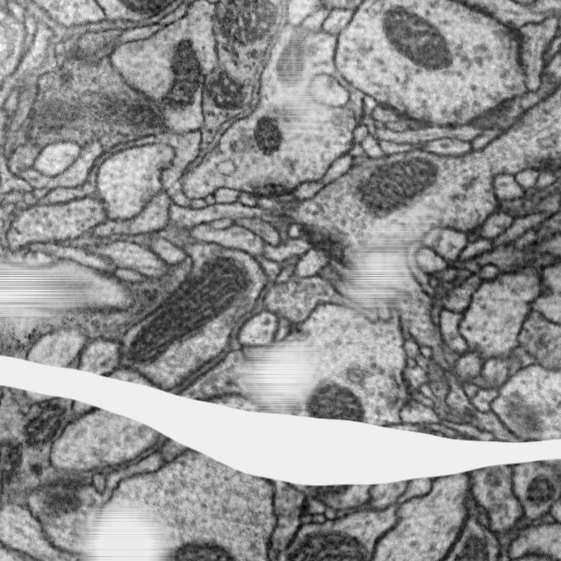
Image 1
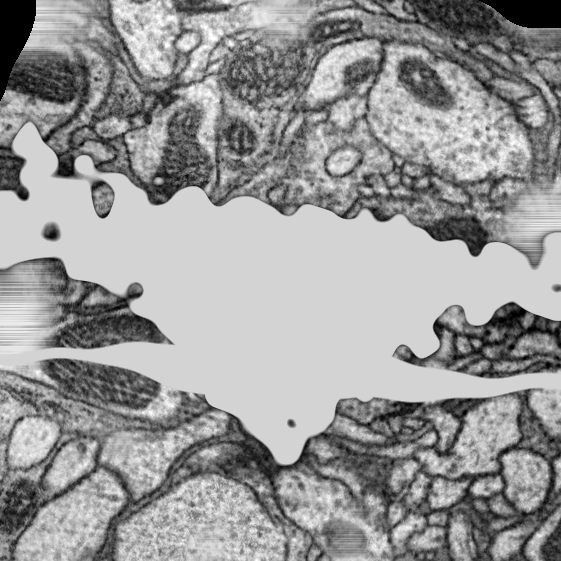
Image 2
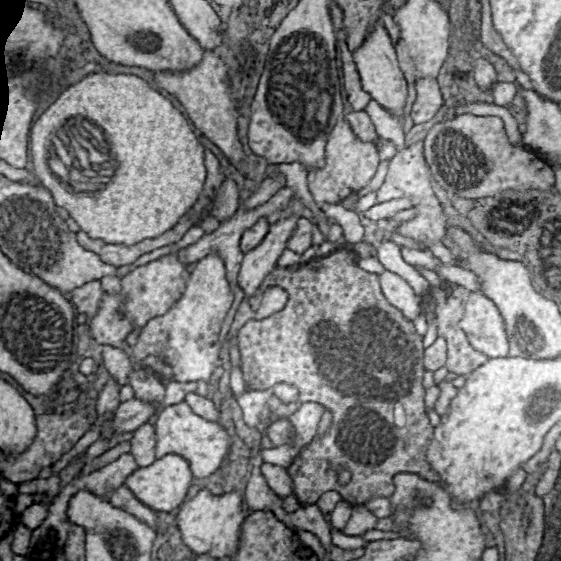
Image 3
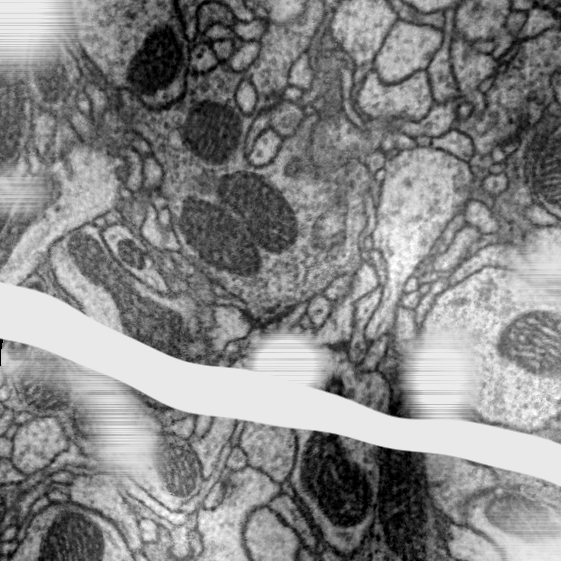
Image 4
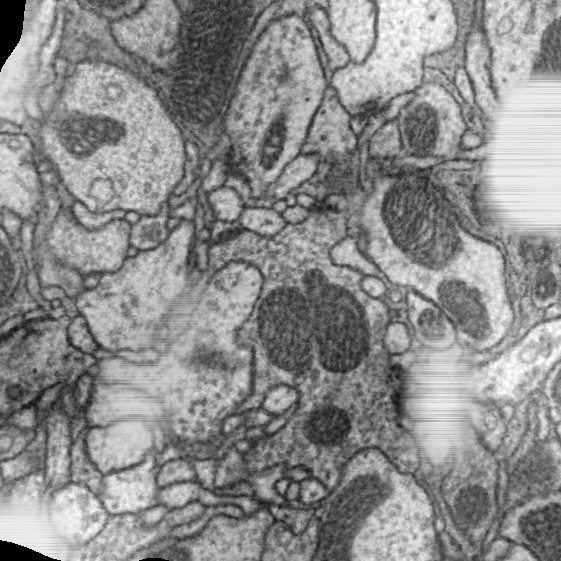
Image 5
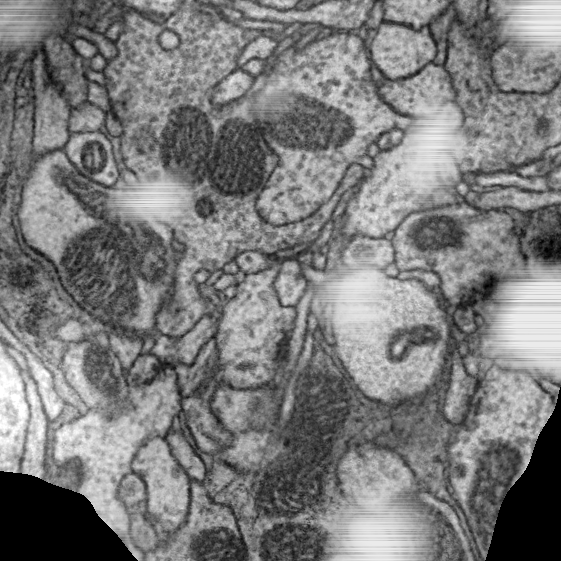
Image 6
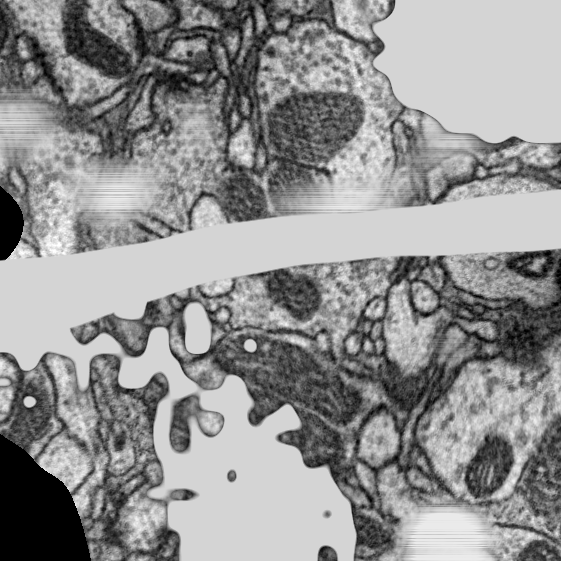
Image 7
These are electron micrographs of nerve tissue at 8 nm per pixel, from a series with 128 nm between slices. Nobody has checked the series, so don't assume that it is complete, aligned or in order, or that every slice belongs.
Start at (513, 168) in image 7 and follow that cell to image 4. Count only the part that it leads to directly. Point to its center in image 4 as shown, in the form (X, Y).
(505, 254)

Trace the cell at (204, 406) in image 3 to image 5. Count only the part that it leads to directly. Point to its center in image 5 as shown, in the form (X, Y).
(142, 358)

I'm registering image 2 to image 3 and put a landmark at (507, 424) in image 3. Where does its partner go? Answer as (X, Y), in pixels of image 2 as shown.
(433, 99)

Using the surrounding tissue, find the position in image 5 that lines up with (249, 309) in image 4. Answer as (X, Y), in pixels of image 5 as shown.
(332, 240)

